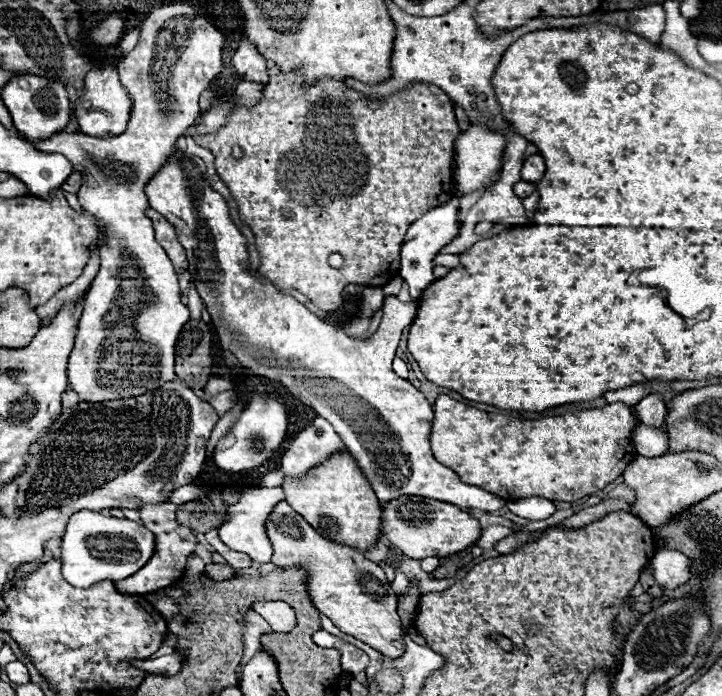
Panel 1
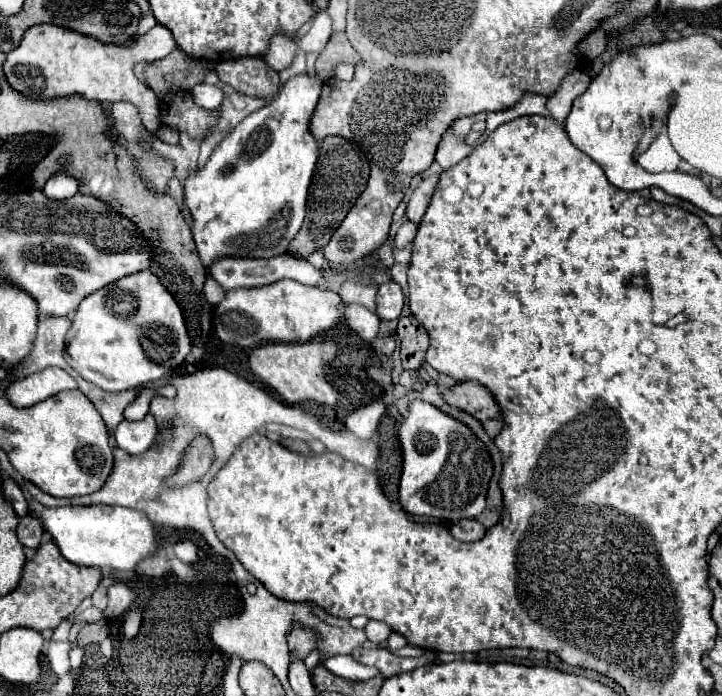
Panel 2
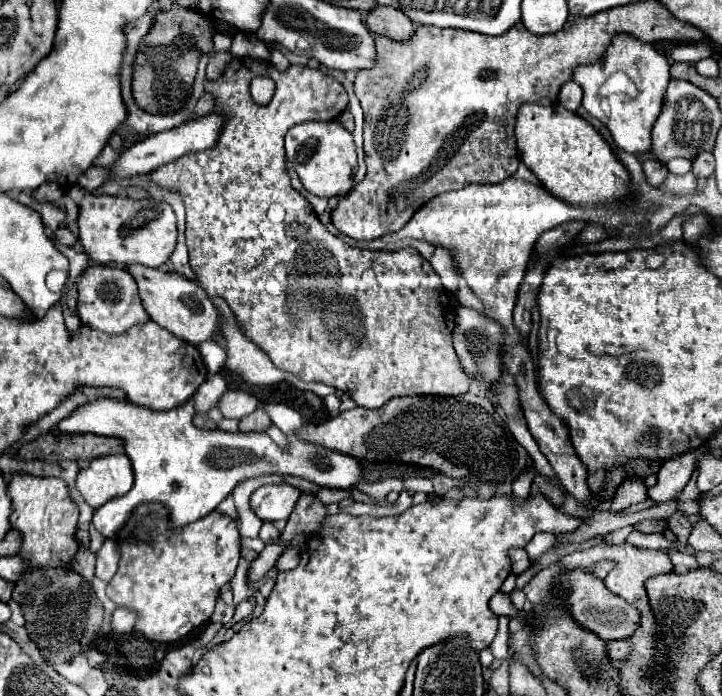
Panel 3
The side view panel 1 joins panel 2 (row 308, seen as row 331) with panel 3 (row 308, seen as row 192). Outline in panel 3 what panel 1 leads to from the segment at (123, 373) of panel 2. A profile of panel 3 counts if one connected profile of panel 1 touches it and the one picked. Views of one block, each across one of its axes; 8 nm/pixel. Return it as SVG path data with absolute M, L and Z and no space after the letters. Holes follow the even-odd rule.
M92 264L84 270L78 280L78 314L82 324L96 328L106 334L124 334L136 324L144 324L148 314L140 302L136 280L126 270L114 270L108 274L110 266Z

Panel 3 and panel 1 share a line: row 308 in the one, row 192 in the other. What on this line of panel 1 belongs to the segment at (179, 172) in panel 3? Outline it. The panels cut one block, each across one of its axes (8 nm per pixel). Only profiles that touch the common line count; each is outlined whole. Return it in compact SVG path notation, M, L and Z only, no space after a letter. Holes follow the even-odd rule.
M290 70L290 72L278 72L270 76L270 82L266 84L262 100L246 110L246 108L234 108L232 114L228 116L228 124L220 128L214 134L196 134L196 126L190 126L188 134L204 148L208 148L216 156L216 172L222 178L222 182L228 186L232 196L238 202L242 220L252 228L256 236L256 246L262 258L262 266L258 268L258 274L268 278L278 290L294 288L300 294L304 294L316 308L324 312L336 312L346 304L343 296L346 284L368 284L368 286L384 286L388 284L396 274L398 274L398 262L400 262L400 244L404 240L406 230L410 228L410 222L416 222L426 210L432 210L434 206L446 204L450 198L454 198L456 188L454 188L454 176L452 176L452 160L454 160L454 134L458 134L458 124L454 116L452 102L448 94L438 90L438 86L430 84L414 84L408 86L406 90L400 90L394 98L366 98L364 94L358 94L356 90L350 90L344 82L338 82L334 78L320 78L314 82L314 86L304 86L302 70ZM232 146L242 146L244 156L236 160L232 156ZM330 254L342 254L344 264L342 268L332 268L328 264Z

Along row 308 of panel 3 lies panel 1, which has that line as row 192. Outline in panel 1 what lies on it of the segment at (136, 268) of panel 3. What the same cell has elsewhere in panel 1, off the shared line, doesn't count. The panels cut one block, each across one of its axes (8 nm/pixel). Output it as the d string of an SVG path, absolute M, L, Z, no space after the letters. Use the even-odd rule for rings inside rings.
M174 150L170 162L146 184L144 192L148 196L150 208L164 214L168 222L176 226L180 244L186 248L188 254L188 272L192 276L192 284L212 316L210 326L220 346L232 352L242 368L250 368L256 376L266 376L270 380L282 382L290 394L312 406L318 416L326 418L344 440L348 452L370 482L380 504L398 496L426 496L456 504L464 510L478 508L494 512L506 506L506 500L478 486L460 482L460 478L448 466L436 462L428 442L432 426L432 406L418 388L414 388L408 380L398 378L392 370L392 360L400 342L402 328L410 326L416 316L416 302L400 302L398 298L386 298L382 306L384 316L376 334L368 340L354 340L346 336L342 328L324 322L296 298L280 292L270 280L250 268L248 242L238 230L238 226L232 222L230 208L224 196L210 188L206 180L206 166L200 158Z

